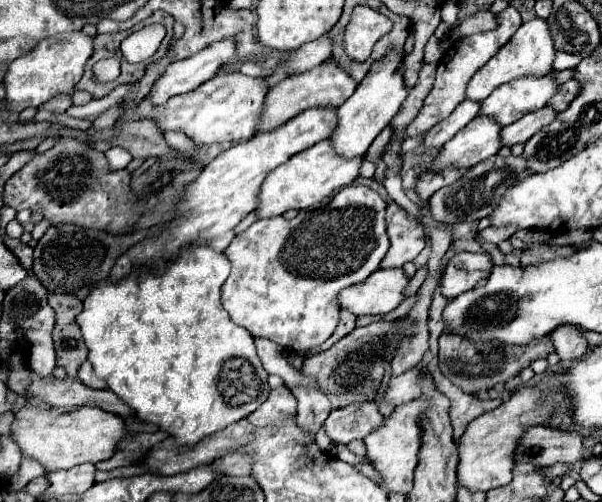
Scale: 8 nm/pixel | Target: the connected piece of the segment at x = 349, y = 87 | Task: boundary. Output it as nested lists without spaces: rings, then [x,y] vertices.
[[[321,63],[301,75],[289,75],[281,83],[271,87],[269,95],[265,95],[265,115],[261,115],[261,127],[257,131],[273,131],[277,129],[277,125],[287,123],[289,119],[311,107],[339,107],[353,95],[355,87],[357,83],[343,69],[331,63]]]

